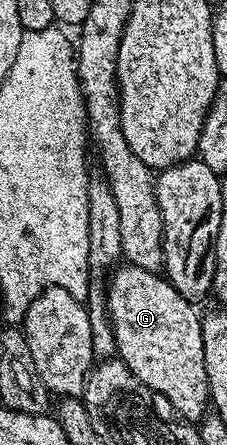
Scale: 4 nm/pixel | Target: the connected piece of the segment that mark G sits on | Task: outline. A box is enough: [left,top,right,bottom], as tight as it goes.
[108,264,210,424]

